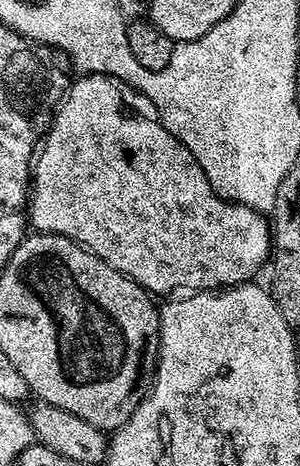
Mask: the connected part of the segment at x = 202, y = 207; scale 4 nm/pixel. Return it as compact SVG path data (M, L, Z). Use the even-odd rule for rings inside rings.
M86 73L81 76L81 79L74 81L66 90L64 98L61 99L56 107L53 120L49 123L48 130L43 135L43 141L40 143L39 149L36 151L35 157L31 163L31 189L29 191L29 204L27 207L27 222L34 231L42 234L61 234L64 238L71 239L72 242L77 242L85 249L89 250L95 256L99 256L107 264L111 264L119 272L123 272L129 278L134 278L141 287L149 291L150 295L158 296L157 294L169 294L165 296L173 296L178 292L216 292L222 288L231 286L240 286L242 282L250 281L254 277L253 273L260 268L261 265L268 263L271 258L271 226L267 221L266 215L259 210L252 210L250 206L244 206L238 202L228 202L227 199L221 198L215 192L215 188L211 188L211 184L207 180L207 176L203 172L203 168L199 168L199 164L195 160L195 156L191 156L191 152L185 145L175 136L171 136L171 132L167 132L167 128L157 118L157 110L153 106L151 100L147 100L147 96L143 96L137 90L133 90L126 84L120 82L118 78L109 78L105 74Z

